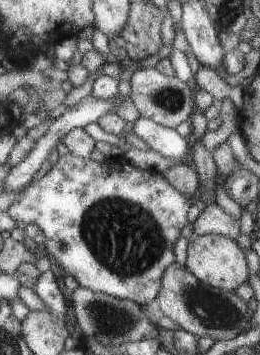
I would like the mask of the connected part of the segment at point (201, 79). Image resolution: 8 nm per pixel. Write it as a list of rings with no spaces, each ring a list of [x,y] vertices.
[[[201,64],[194,74],[194,79],[197,88],[202,88],[209,93],[215,104],[218,104],[223,98],[228,98],[237,108],[237,112],[241,108],[243,87],[240,84],[229,86],[222,75],[218,75],[210,67],[204,67]]]

